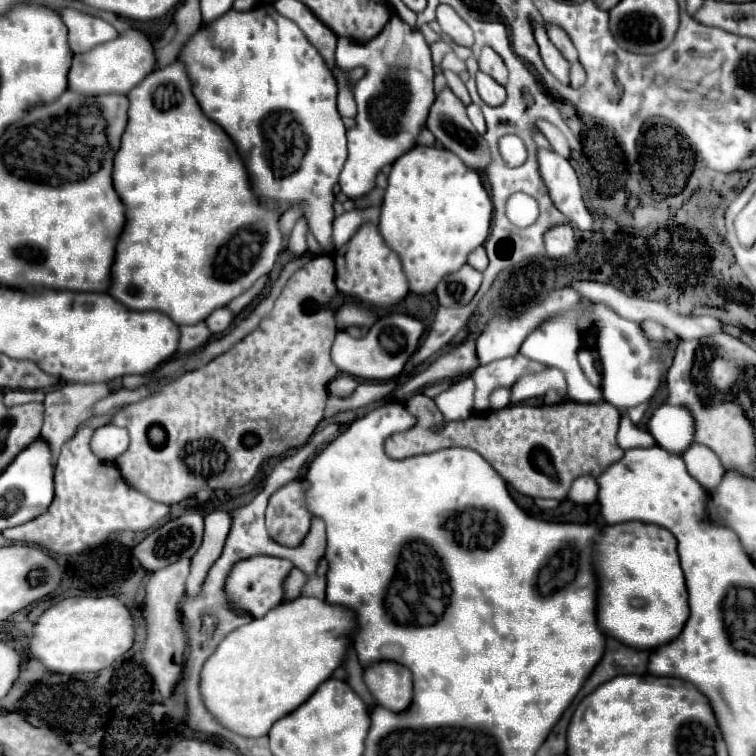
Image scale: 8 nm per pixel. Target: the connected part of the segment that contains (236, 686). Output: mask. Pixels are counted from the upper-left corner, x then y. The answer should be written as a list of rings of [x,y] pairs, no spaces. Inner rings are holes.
[[[298,597],[292,603],[276,605],[266,617],[252,619],[248,625],[232,631],[206,661],[202,669],[200,691],[208,711],[228,729],[244,737],[262,737],[270,731],[276,719],[298,709],[332,673],[342,667],[348,647],[358,631],[356,615],[342,607],[316,597]]]

